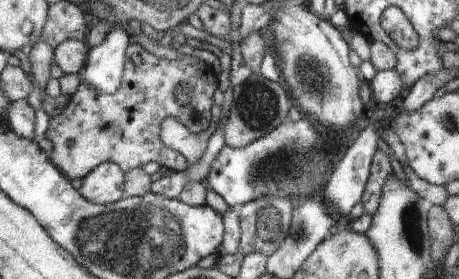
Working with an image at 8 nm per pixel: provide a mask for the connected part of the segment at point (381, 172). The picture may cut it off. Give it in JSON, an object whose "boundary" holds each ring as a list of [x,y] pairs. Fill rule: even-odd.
{"boundary":[[[378,149],[371,163],[370,177],[365,185],[365,192],[361,197],[366,215],[372,217],[378,211],[383,189],[392,173],[390,159]]]}

